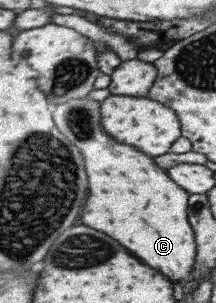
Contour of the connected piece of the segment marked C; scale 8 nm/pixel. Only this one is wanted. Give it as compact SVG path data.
M86 95L83 98L71 98L67 102L57 104L53 112L53 122L57 130L75 148L79 148L85 158L89 194L87 194L87 200L81 212L81 224L115 238L133 256L137 256L149 268L161 272L167 280L185 282L190 278L189 274L192 274L193 262L195 262L195 238L193 238L193 230L187 224L187 216L185 216L187 192L175 186L175 182L171 182L167 174L161 168L157 168L149 156L139 154L139 150L135 150L129 144L127 146L117 144L115 140L107 138L107 134L103 134L101 124L99 124L99 103Z

